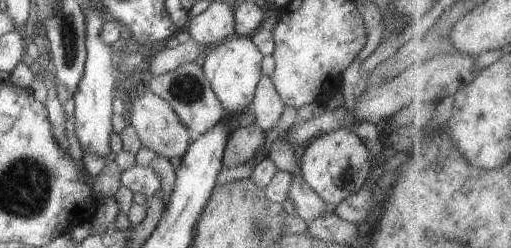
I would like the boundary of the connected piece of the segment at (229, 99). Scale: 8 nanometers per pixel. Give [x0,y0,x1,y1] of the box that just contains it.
[200,36,262,115]

